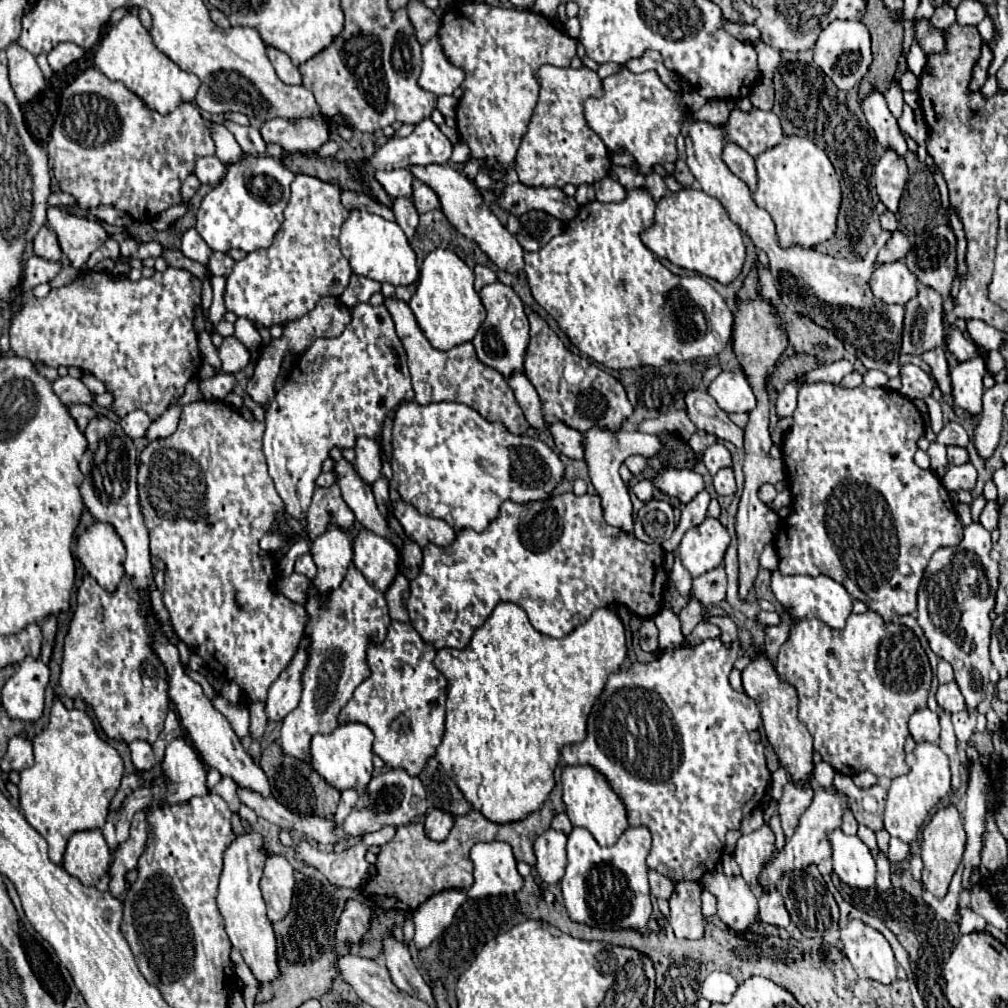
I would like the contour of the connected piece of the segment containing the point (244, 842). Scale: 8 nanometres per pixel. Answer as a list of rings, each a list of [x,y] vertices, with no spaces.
[[[247,831],[243,835],[237,835],[233,843],[225,849],[225,865],[219,881],[219,895],[217,905],[225,919],[225,931],[245,959],[245,963],[251,967],[255,977],[263,981],[273,981],[279,975],[277,969],[277,943],[275,933],[271,927],[271,921],[267,919],[267,903],[261,895],[259,881],[263,877],[263,867],[269,851],[265,847],[265,839],[257,831]]]

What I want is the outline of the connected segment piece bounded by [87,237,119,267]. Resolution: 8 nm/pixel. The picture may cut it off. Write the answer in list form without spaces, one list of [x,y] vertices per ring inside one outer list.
[[[109,237],[109,239],[91,255],[91,259],[87,261],[87,265],[89,265],[89,267],[95,267],[97,261],[101,261],[101,259],[105,259],[105,257],[111,257],[111,259],[117,259],[117,257],[119,257],[119,243],[117,243],[113,237]]]

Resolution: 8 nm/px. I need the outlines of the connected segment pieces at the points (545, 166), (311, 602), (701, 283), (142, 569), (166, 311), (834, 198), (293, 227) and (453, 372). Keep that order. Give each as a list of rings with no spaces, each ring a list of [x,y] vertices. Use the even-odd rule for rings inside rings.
[[[543,65],[535,73],[535,79],[541,87],[541,93],[515,157],[519,181],[529,187],[563,189],[567,183],[573,183],[577,187],[581,183],[595,183],[603,179],[603,175],[607,175],[611,169],[611,159],[607,147],[603,147],[603,141],[587,127],[583,119],[583,101],[587,97],[603,95],[601,79],[597,73],[589,67],[561,69]]]
[[[349,565],[343,583],[333,591],[321,593],[311,583],[303,607],[309,617],[305,625],[305,637],[311,641],[307,665],[301,673],[303,693],[297,709],[293,709],[283,719],[279,741],[287,755],[295,755],[299,759],[309,757],[309,741],[315,733],[327,735],[339,725],[339,711],[351,699],[355,687],[371,675],[367,665],[369,645],[381,643],[391,623],[385,593],[369,583],[355,565]]]
[[[647,187],[627,189],[625,199],[619,201],[619,203],[599,203],[599,201],[593,201],[589,205],[583,205],[579,209],[579,215],[575,217],[575,221],[571,221],[561,235],[551,239],[541,251],[525,253],[525,257],[523,257],[525,259],[525,277],[527,277],[527,283],[529,283],[533,299],[557,321],[561,331],[569,337],[569,341],[581,353],[589,355],[593,361],[597,361],[599,365],[605,365],[609,369],[631,369],[631,367],[637,367],[637,365],[663,365],[663,363],[669,363],[669,361],[691,361],[691,359],[699,359],[699,357],[713,357],[713,355],[719,355],[725,349],[725,345],[729,343],[731,333],[733,333],[733,313],[731,313],[731,309],[727,307],[725,299],[701,275],[689,275],[689,277],[673,275],[641,243],[639,233],[643,229],[647,229],[649,225],[653,225],[653,213],[655,213],[655,201],[653,201],[651,193],[647,191]]]
[[[97,415],[85,429],[89,441],[87,451],[81,459],[81,471],[85,475],[81,483],[81,495],[97,521],[107,521],[115,527],[127,549],[125,573],[133,577],[137,589],[149,589],[151,583],[151,561],[149,561],[149,539],[139,509],[137,497],[137,449],[133,439],[121,429],[119,423]]]
[[[167,267],[167,271],[155,271],[153,277],[129,281],[127,277],[115,277],[111,273],[79,273],[79,277],[59,289],[51,289],[47,297],[27,297],[23,307],[13,315],[9,325],[11,351],[17,357],[25,357],[33,363],[47,367],[79,367],[93,373],[113,393],[115,401],[111,409],[123,417],[135,409],[143,409],[151,419],[157,419],[169,405],[173,405],[185,391],[189,379],[201,365],[197,349],[197,333],[193,327],[195,307],[201,303],[201,281],[189,271]]]
[[[791,135],[755,157],[755,165],[759,187],[753,193],[753,199],[773,217],[781,247],[815,247],[833,237],[841,205],[841,183],[821,147],[807,137]]]
[[[295,175],[291,183],[291,199],[285,207],[285,221],[275,233],[273,245],[263,251],[253,251],[245,259],[237,261],[233,273],[227,277],[225,287],[225,307],[237,317],[249,319],[255,327],[287,325],[313,311],[321,297],[341,297],[349,285],[351,267],[339,247],[339,229],[343,219],[347,219],[347,209],[341,203],[341,189],[325,183],[311,175]]]
[[[389,297],[385,299],[385,307],[391,313],[397,335],[407,351],[407,365],[409,365],[411,379],[413,379],[415,401],[419,405],[429,405],[429,403],[439,403],[439,401],[465,403],[467,407],[475,409],[487,421],[503,423],[509,433],[525,435],[525,431],[529,429],[529,423],[525,421],[523,411],[517,405],[511,387],[507,385],[503,375],[479,363],[471,343],[463,343],[459,347],[453,347],[451,351],[437,351],[427,343],[425,335],[419,331],[419,325],[415,323],[415,315],[405,301]],[[517,417],[519,417],[519,427],[517,427]]]

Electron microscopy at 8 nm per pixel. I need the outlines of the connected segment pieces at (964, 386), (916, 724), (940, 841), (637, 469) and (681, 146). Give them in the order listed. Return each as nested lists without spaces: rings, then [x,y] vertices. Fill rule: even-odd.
[[[983,357],[971,359],[971,363],[959,363],[951,371],[951,395],[955,399],[955,407],[967,411],[969,415],[979,415],[983,405],[983,375],[985,375],[985,361]]]
[[[919,709],[909,719],[909,733],[917,743],[919,741],[935,743],[939,739],[939,731],[941,731],[939,715],[931,709]]]
[[[947,805],[941,811],[937,811],[931,819],[931,823],[923,829],[923,843],[921,843],[921,859],[923,859],[923,887],[929,889],[935,897],[943,897],[947,893],[947,887],[951,883],[953,873],[957,871],[963,851],[965,851],[967,835],[961,823],[961,815],[955,805]]]
[[[631,455],[631,457],[625,461],[625,465],[629,467],[629,471],[631,471],[633,475],[639,475],[639,473],[645,469],[647,459],[645,459],[643,455]]]
[[[677,143],[677,151],[679,151],[679,161],[675,163],[675,179],[685,185],[685,187],[691,187],[691,183],[695,181],[695,177],[691,175],[689,167],[687,167],[687,155],[685,155],[685,143]]]

